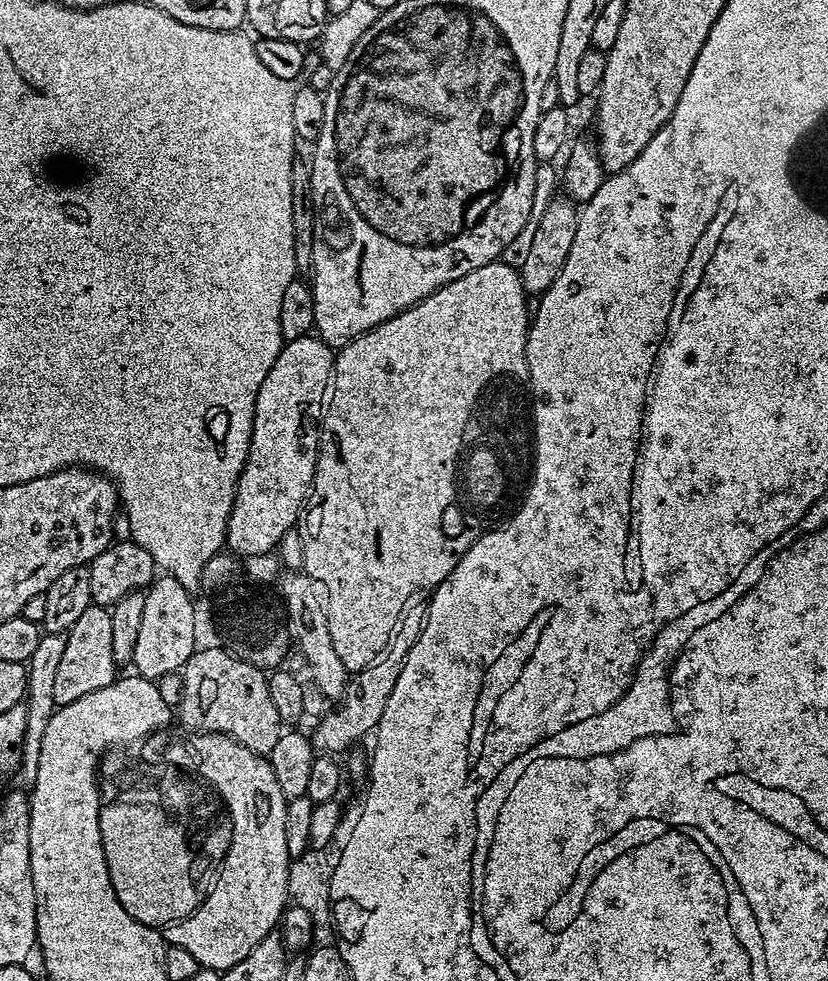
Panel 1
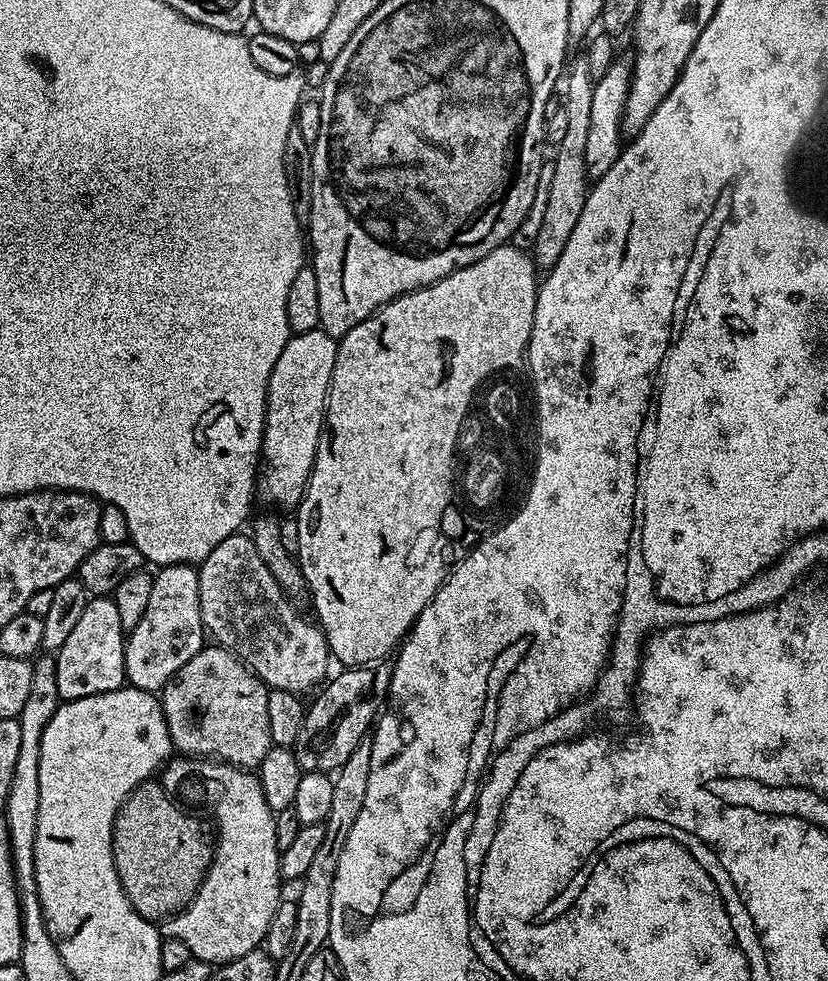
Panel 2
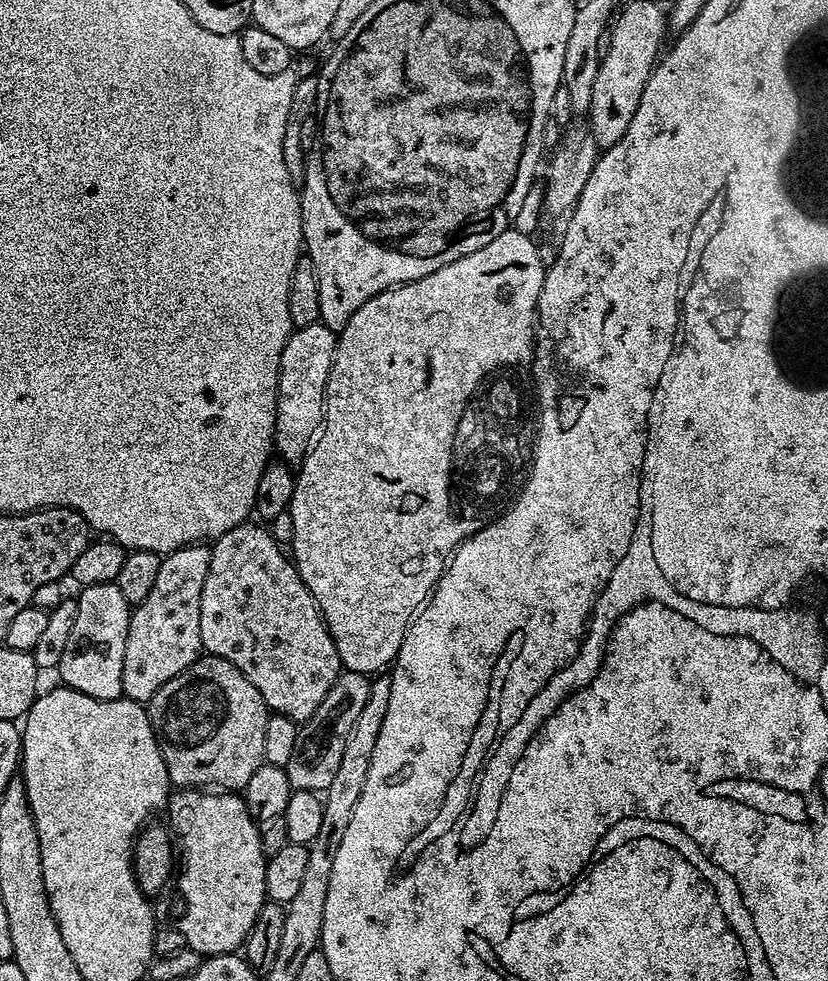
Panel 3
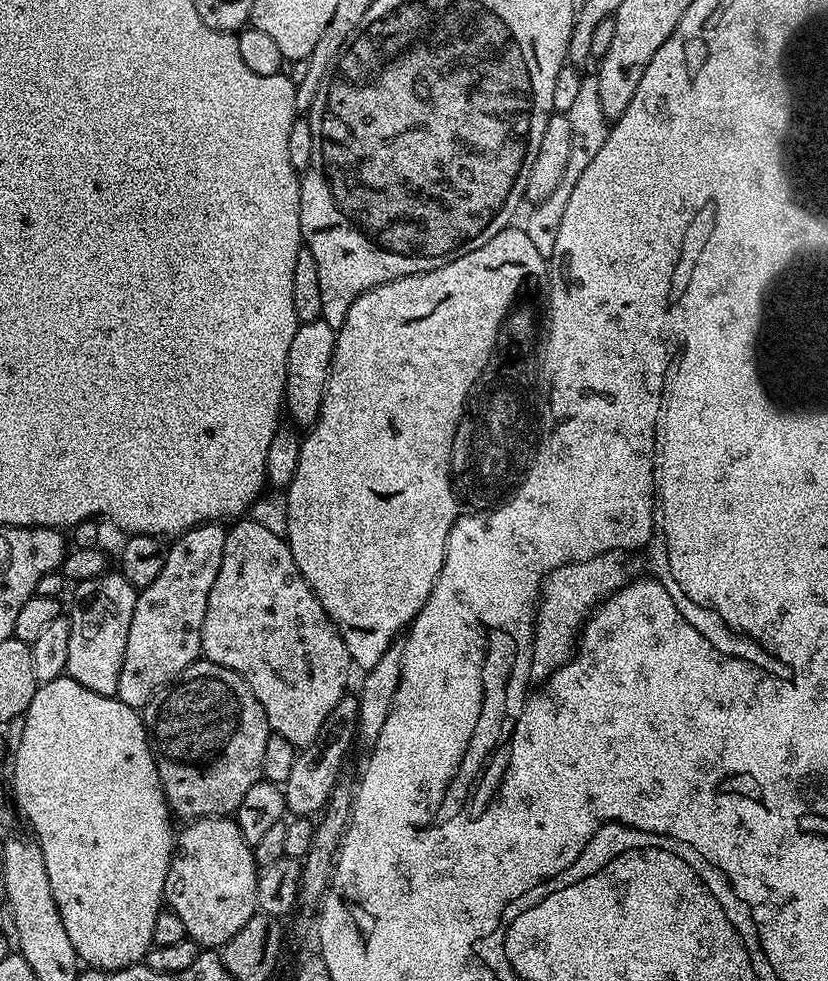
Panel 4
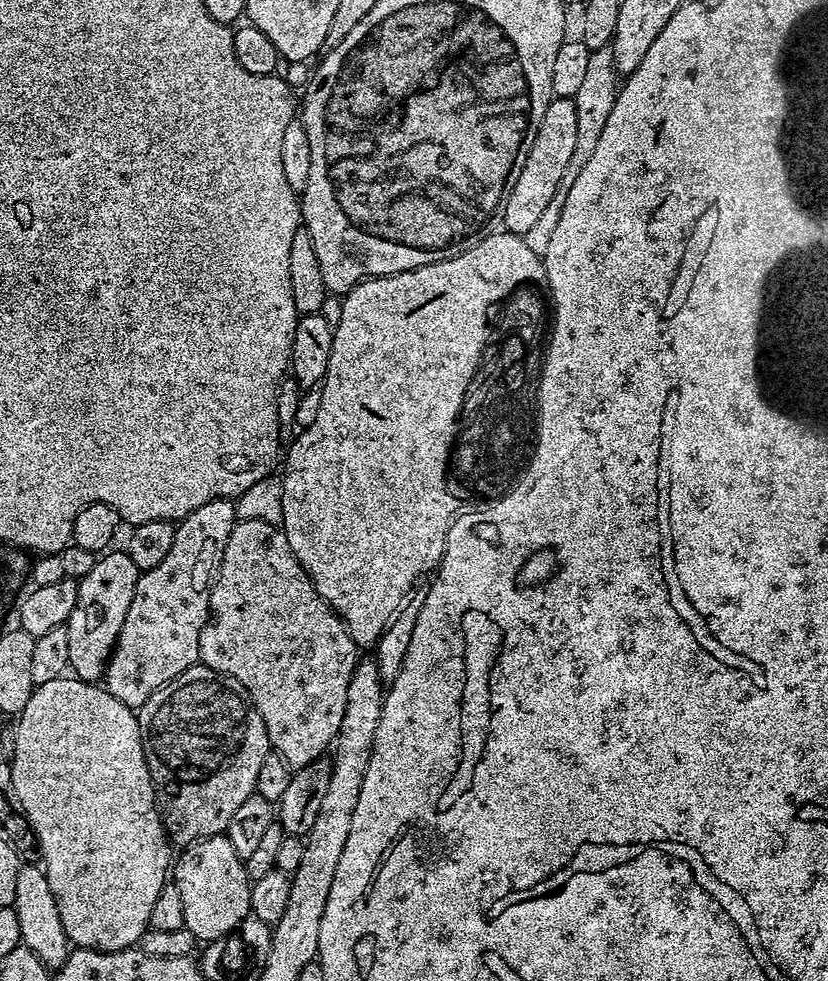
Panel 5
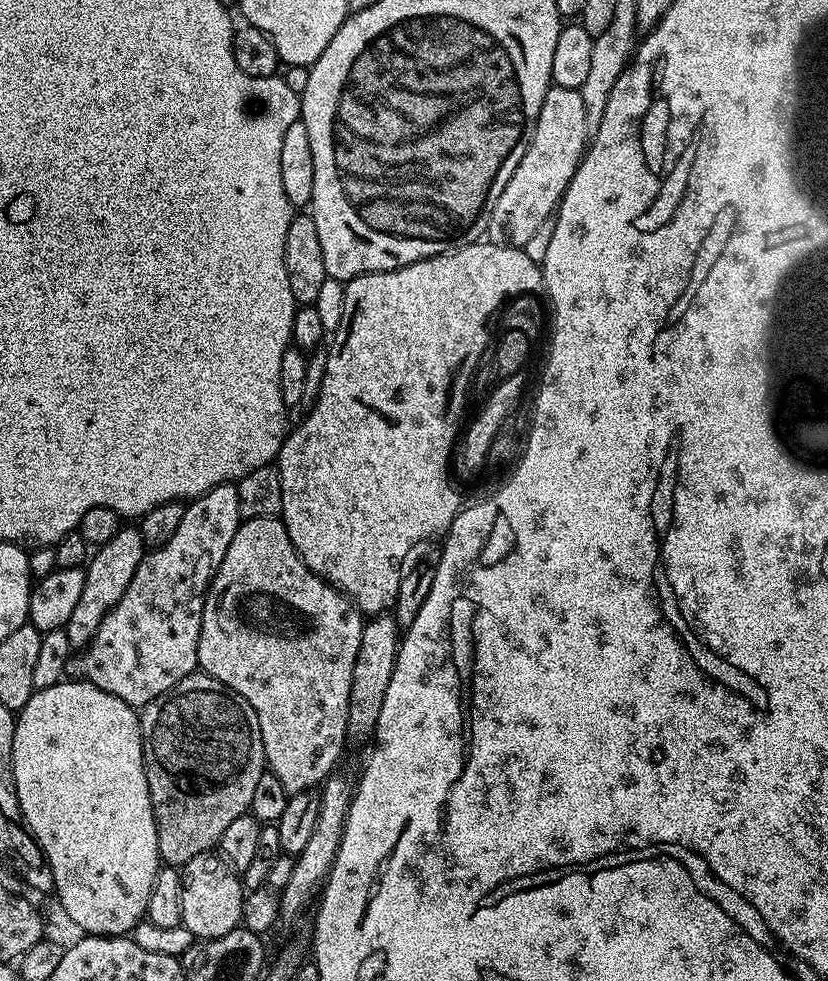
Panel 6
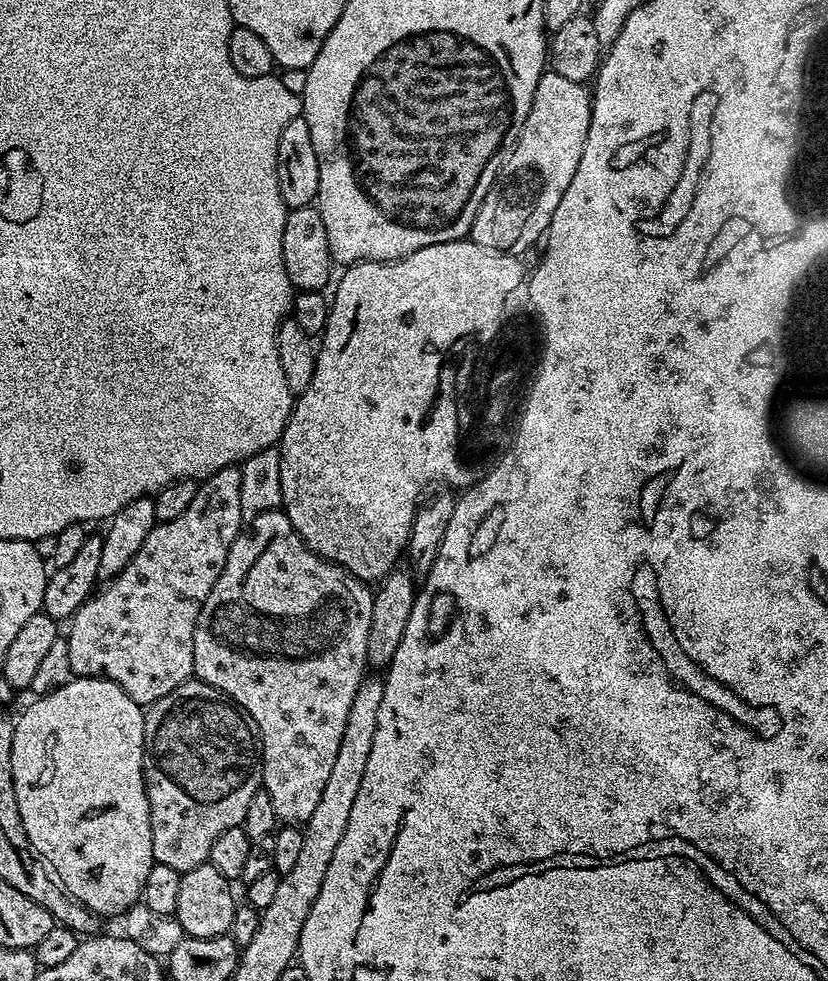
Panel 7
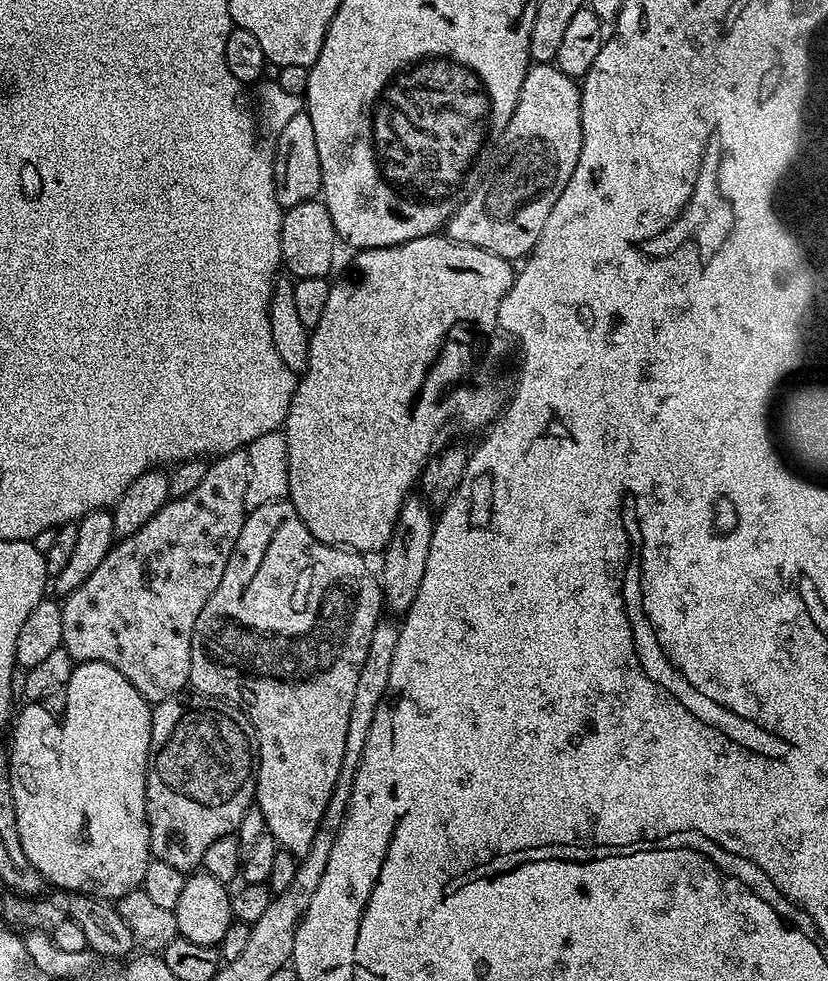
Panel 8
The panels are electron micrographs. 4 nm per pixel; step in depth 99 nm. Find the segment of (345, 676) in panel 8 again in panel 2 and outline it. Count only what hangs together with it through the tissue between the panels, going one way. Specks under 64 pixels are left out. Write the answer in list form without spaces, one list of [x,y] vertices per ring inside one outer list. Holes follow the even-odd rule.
[[[237,534],[226,538],[226,542],[218,542],[206,559],[200,561],[198,571],[198,598],[204,631],[211,639],[212,636],[216,639],[213,641],[219,647],[233,652],[269,689],[305,694],[315,684],[325,683],[330,653],[324,632],[319,623],[304,620],[303,614],[296,609],[299,607],[288,599],[282,586],[278,586],[274,574],[270,574],[266,562],[262,562],[262,554],[258,554],[251,535]]]

